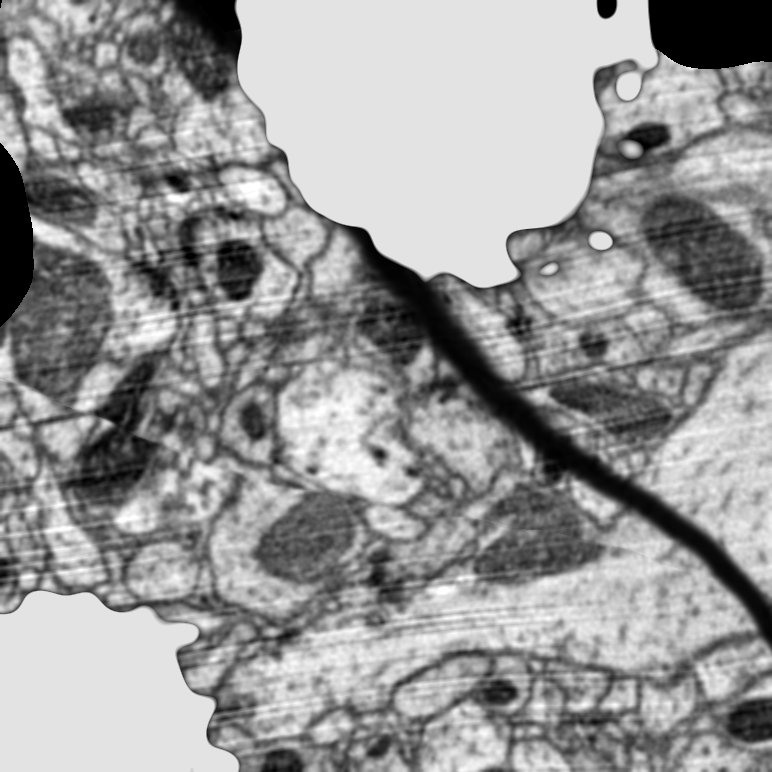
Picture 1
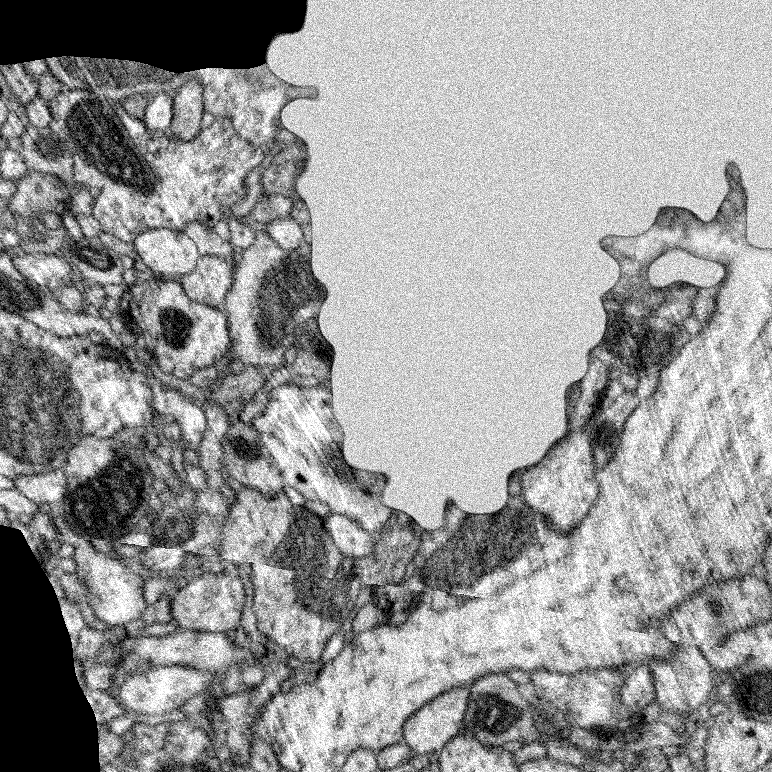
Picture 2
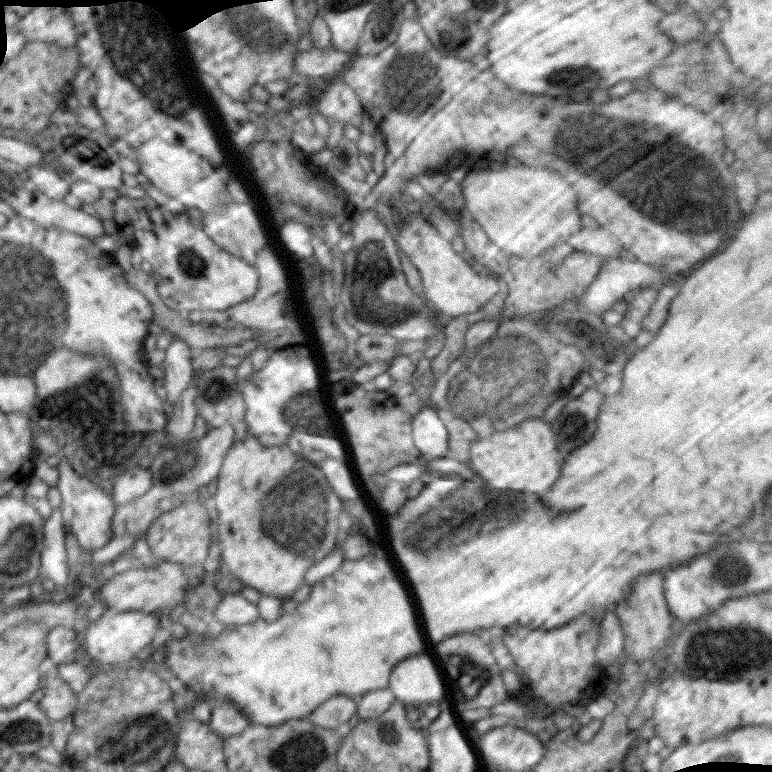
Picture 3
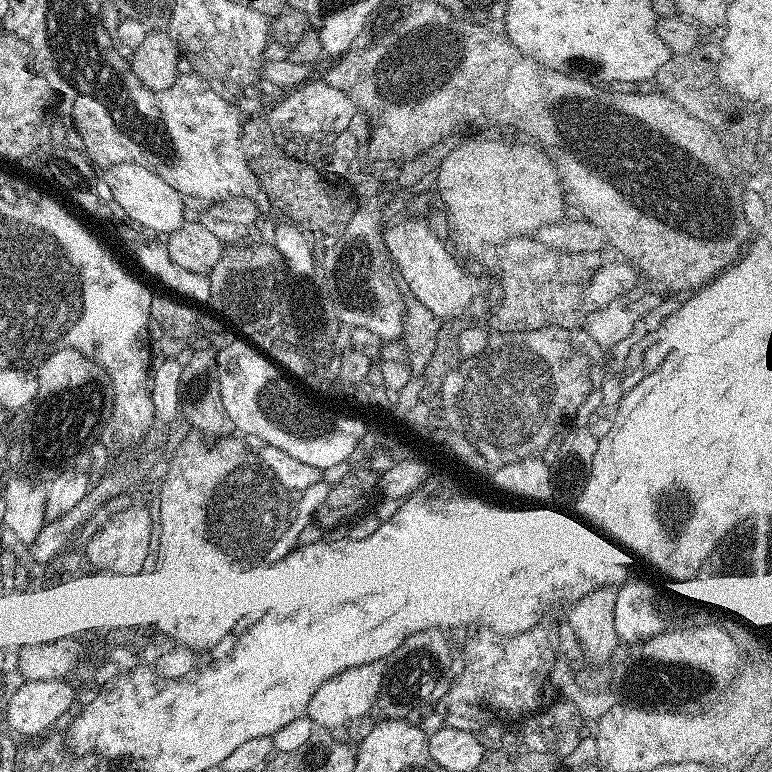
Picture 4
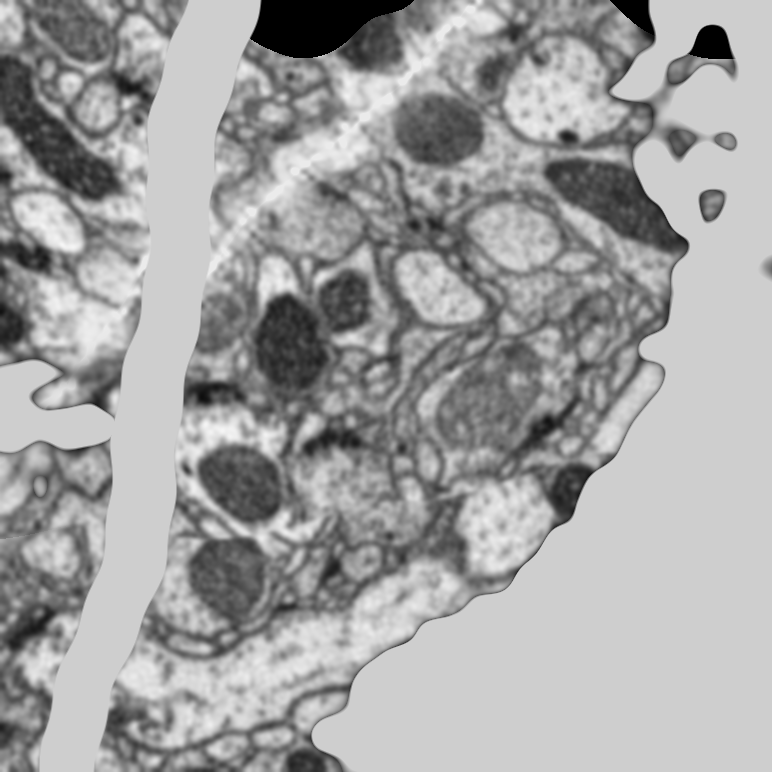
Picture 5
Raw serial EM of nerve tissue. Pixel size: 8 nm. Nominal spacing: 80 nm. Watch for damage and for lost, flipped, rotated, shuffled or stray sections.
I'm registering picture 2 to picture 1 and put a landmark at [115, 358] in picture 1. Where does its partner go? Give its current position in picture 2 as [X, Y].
[99, 426]

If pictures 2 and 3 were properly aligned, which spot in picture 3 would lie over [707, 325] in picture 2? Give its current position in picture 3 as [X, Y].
[666, 328]

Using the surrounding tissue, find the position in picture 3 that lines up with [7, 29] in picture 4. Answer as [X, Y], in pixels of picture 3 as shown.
[58, 29]

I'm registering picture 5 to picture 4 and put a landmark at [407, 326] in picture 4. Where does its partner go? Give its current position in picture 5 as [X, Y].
[407, 342]

